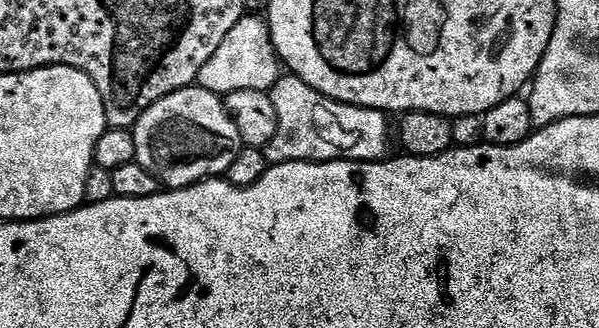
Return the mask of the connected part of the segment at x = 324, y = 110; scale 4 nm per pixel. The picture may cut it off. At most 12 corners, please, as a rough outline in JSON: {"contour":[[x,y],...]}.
{"contour":[[294,76],[269,93],[268,163],[378,162],[388,115]]}

